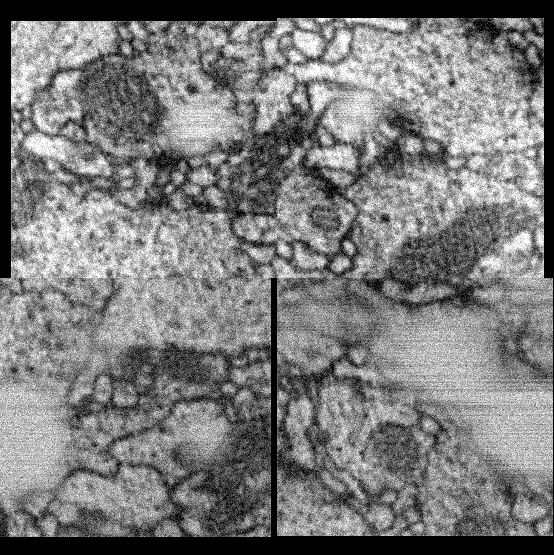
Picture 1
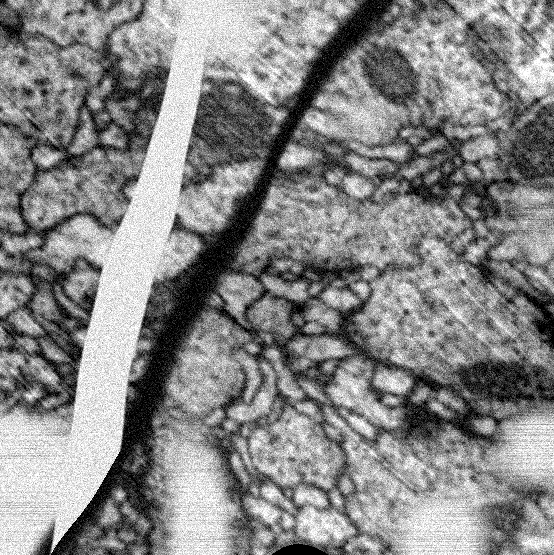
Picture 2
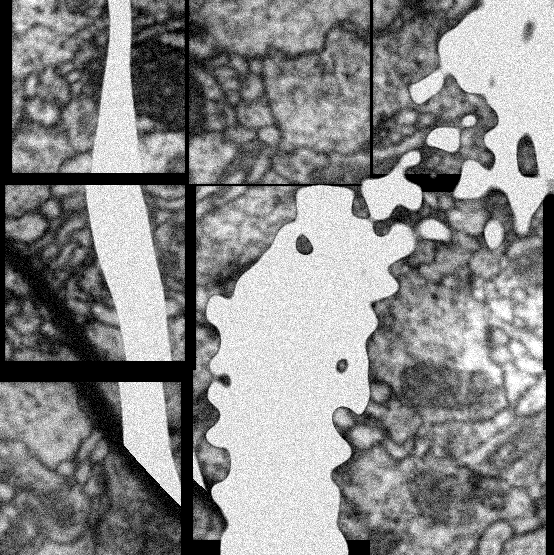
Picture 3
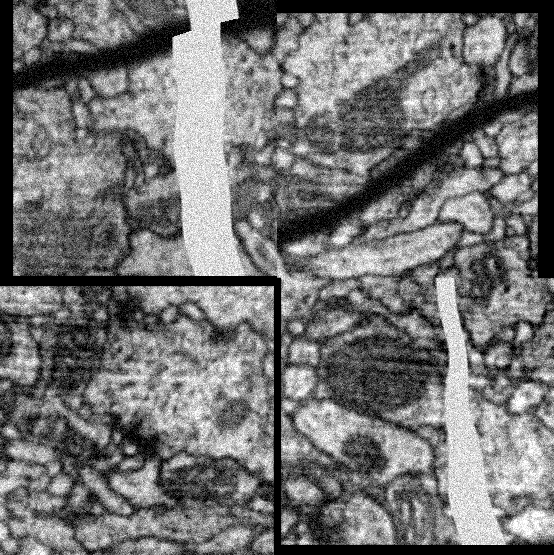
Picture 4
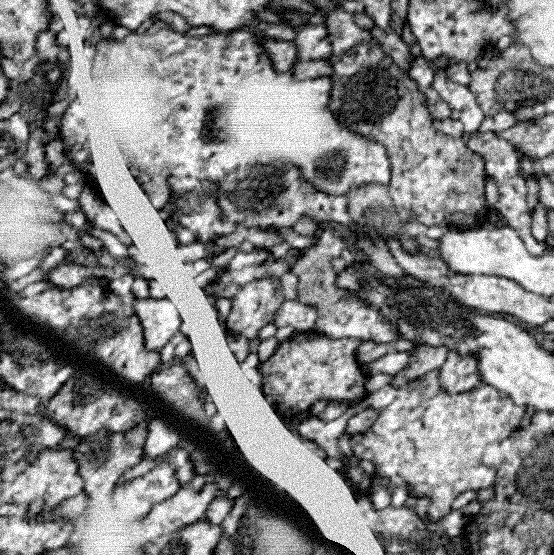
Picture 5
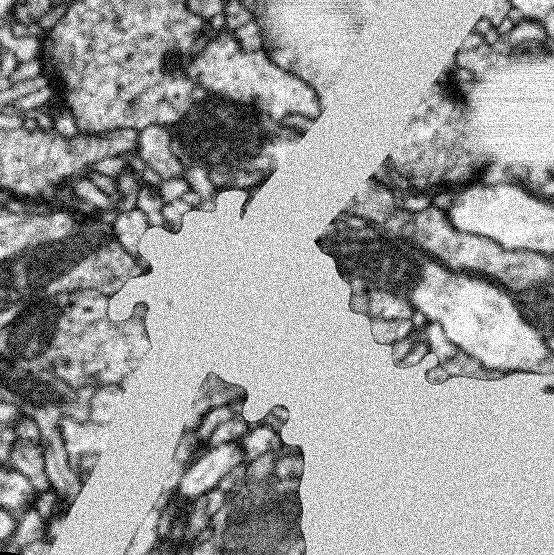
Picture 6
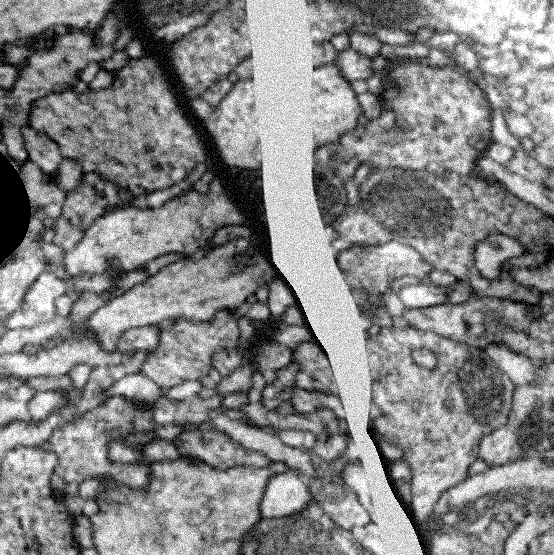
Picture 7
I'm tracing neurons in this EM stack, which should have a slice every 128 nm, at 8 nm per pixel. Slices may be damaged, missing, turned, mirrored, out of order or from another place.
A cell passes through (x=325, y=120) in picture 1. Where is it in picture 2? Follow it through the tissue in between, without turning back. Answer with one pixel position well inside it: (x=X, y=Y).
(x=351, y=389)

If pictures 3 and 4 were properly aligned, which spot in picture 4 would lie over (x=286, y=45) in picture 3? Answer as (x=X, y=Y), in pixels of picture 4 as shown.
(x=246, y=337)

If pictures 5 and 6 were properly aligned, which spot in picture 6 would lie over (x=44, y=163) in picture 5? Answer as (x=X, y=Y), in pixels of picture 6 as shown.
(x=33, y=84)

